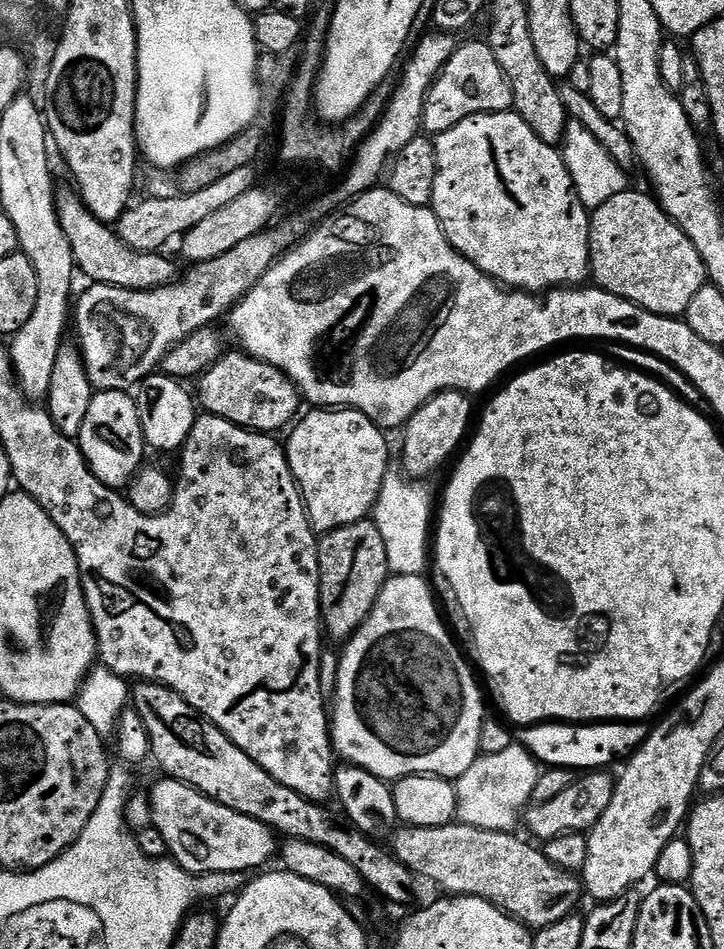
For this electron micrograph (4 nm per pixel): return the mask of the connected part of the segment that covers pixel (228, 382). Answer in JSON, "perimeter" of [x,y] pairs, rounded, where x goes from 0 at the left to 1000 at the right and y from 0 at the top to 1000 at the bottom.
{"perimeter":[[[336,370],[311,374],[275,397],[273,426],[286,437],[305,438],[352,455],[387,457],[387,454],[414,434],[414,413],[410,401],[391,388]]]}

